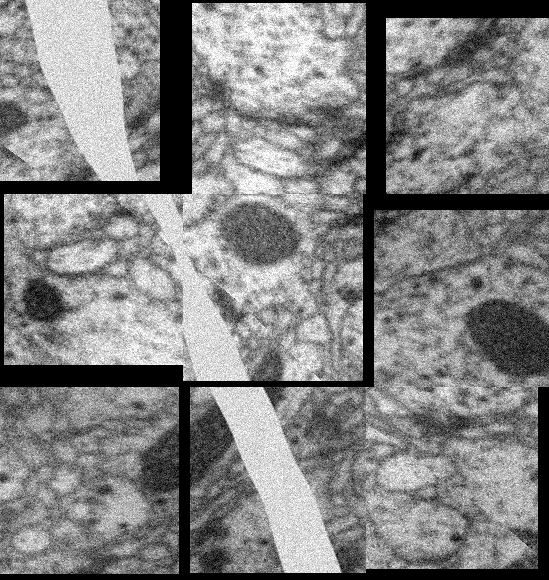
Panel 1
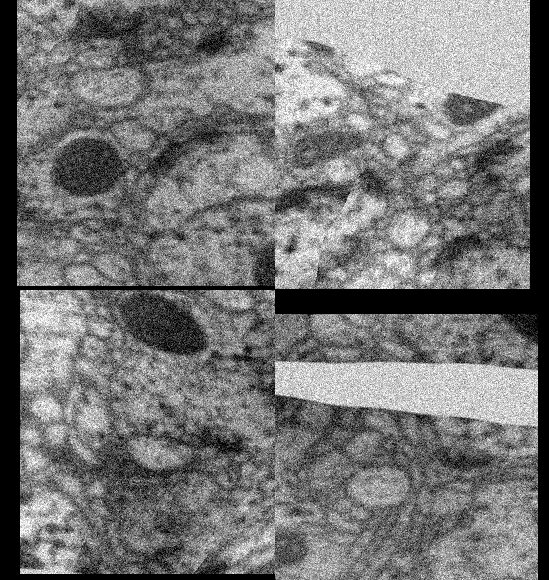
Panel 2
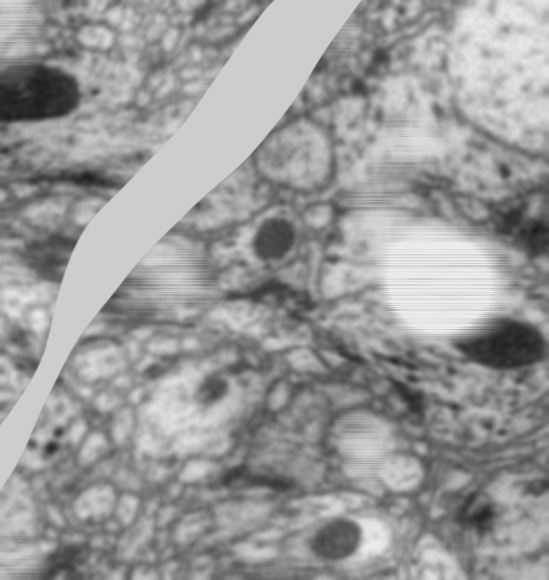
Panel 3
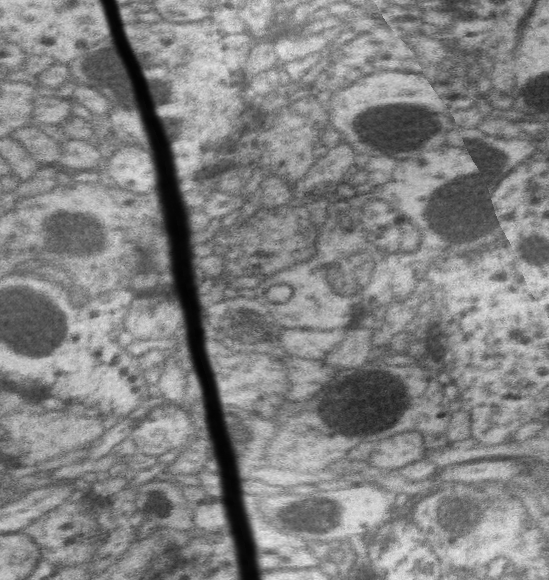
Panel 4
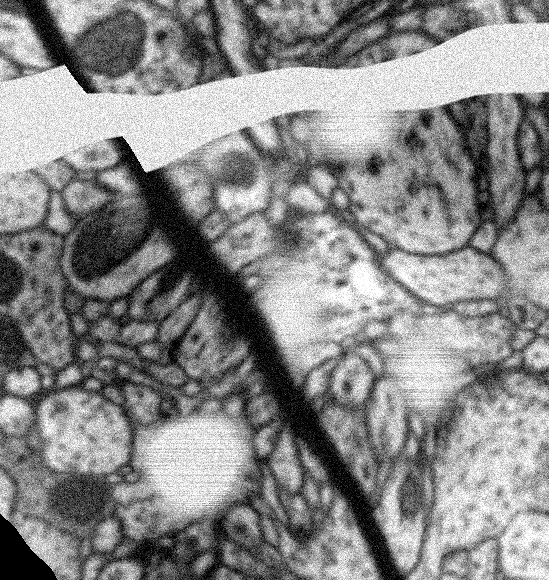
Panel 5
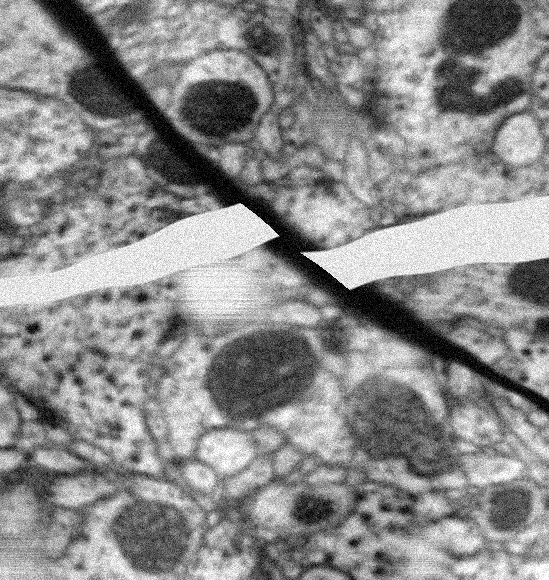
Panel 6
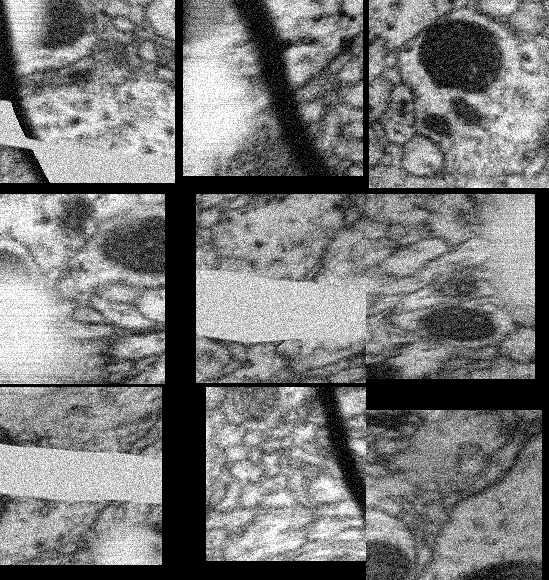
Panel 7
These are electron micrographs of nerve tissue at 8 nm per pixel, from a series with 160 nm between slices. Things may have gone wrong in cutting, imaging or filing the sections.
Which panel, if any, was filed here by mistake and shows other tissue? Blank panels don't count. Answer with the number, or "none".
5

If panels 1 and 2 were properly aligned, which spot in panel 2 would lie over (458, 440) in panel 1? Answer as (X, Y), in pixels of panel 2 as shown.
(473, 475)

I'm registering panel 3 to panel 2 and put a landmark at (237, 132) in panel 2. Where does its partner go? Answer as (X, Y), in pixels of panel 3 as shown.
(400, 200)

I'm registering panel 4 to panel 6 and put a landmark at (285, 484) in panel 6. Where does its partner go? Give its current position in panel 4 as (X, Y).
(334, 495)

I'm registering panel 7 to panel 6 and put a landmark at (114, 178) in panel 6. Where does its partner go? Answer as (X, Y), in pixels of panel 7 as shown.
(130, 45)

